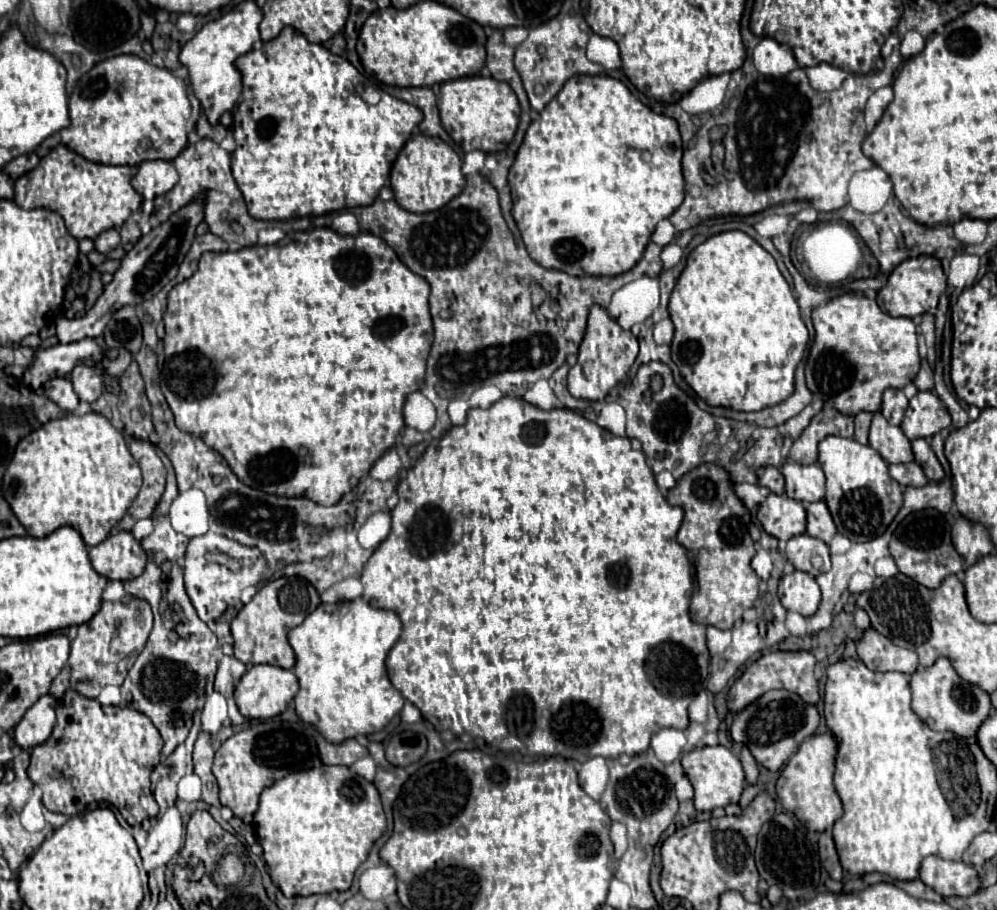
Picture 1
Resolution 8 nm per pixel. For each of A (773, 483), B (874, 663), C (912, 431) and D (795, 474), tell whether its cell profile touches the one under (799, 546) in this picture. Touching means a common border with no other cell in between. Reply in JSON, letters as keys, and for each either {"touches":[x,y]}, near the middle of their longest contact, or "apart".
{"A":"apart","B":"apart","C":"apart","D":"apart"}

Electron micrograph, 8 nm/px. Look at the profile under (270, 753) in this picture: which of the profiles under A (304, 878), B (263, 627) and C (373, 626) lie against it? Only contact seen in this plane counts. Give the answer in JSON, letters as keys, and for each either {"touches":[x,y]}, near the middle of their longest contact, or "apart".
{"A":{"touches":[279,780]},"B":"apart","C":{"touches":[304,724]}}

